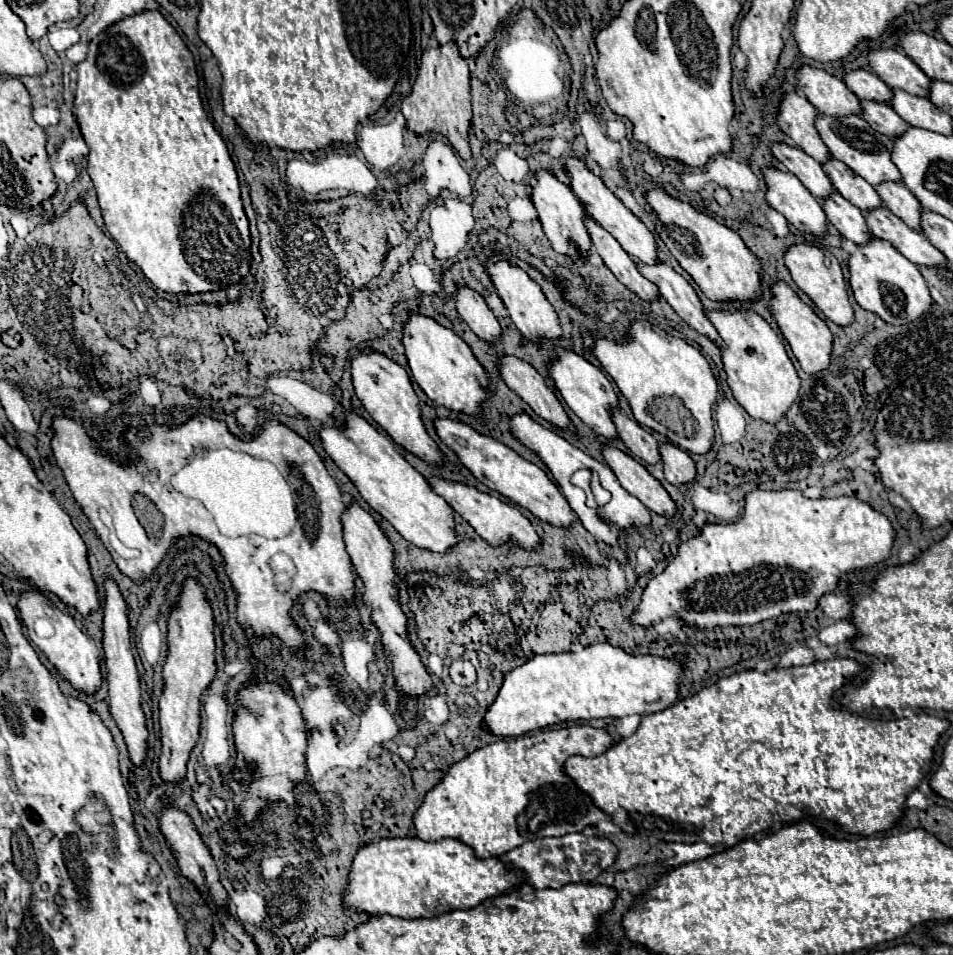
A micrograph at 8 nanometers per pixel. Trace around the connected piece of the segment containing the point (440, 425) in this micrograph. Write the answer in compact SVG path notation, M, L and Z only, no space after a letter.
M437 419L435 429L437 429L437 435L441 437L441 441L457 453L461 463L475 475L475 479L481 481L483 485L487 485L489 489L501 493L503 497L511 499L513 503L527 509L537 519L541 519L549 525L571 527L577 521L577 515L569 507L567 499L561 495L557 485L547 477L547 473L541 467L525 461L523 457L519 457L513 449L505 447L503 443L499 443L487 435L479 435L475 429L471 429L469 425L461 423L461 421Z

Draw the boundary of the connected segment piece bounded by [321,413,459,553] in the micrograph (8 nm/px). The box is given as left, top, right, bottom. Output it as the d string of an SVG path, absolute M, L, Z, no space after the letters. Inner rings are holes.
M347 413L345 427L321 429L321 441L327 455L353 481L365 503L387 519L411 545L445 553L459 543L453 509L431 489L427 479L399 455L395 443L387 435L381 435L359 415Z

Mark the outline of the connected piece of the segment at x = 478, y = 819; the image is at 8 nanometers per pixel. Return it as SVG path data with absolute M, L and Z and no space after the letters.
M575 725L565 729L543 729L517 739L505 739L491 743L483 749L473 751L463 761L455 763L439 785L435 785L427 795L425 803L415 811L413 823L417 837L423 841L441 841L445 837L461 839L467 843L479 859L501 857L505 851L521 847L529 839L561 837L567 833L581 833L589 825L595 827L599 821L609 821L591 799L581 791L569 775L563 771L565 759L571 755L601 755L615 745L613 735L607 729L597 729L591 725Z

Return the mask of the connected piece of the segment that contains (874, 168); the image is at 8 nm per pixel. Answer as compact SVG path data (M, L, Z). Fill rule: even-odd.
M819 115L817 117L817 131L821 133L823 143L829 147L831 155L839 161L843 161L847 167L851 167L857 175L861 175L867 183L873 187L885 183L885 181L901 181L901 173L891 161L891 151L893 151L893 139L883 137L881 133L873 131L871 125L857 115L849 117L829 117L829 115ZM885 141L885 143L883 143Z

